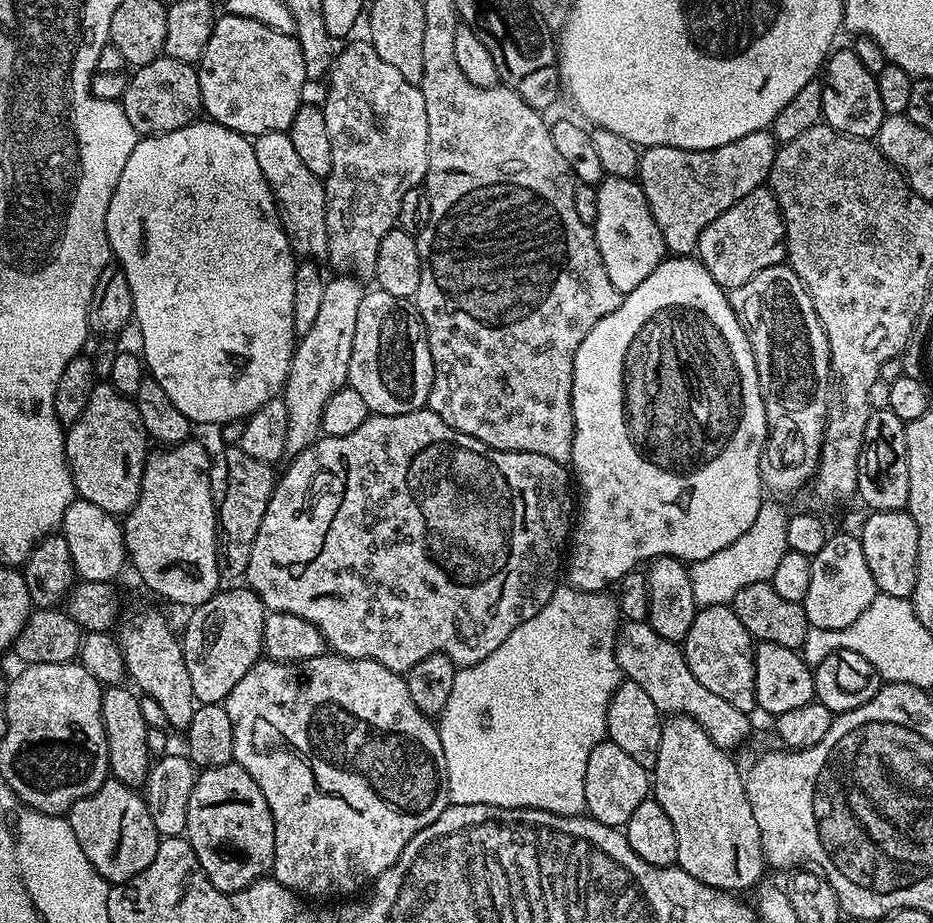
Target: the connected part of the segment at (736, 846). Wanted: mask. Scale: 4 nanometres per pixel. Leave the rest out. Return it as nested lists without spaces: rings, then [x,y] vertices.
[[[686,715],[668,716],[662,723],[662,738],[658,746],[658,758],[654,769],[654,799],[662,806],[662,810],[666,810],[666,818],[670,818],[670,823],[674,825],[674,838],[678,842],[676,864],[680,869],[686,874],[698,878],[698,882],[702,882],[706,886],[722,888],[726,892],[740,894],[743,888],[752,888],[763,878],[766,861],[760,845],[760,821],[754,818],[754,810],[748,801],[748,792],[744,788],[745,777],[742,772],[736,769],[735,762],[728,756],[731,755],[725,749],[719,748],[710,738],[710,734],[706,734],[706,730],[702,730],[702,726],[698,726],[698,722],[694,722]]]

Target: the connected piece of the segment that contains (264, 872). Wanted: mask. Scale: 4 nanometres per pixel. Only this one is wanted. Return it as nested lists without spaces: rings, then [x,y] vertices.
[[[241,764],[206,768],[197,775],[186,811],[185,833],[200,863],[199,871],[218,890],[237,892],[271,873],[274,818],[258,782]]]

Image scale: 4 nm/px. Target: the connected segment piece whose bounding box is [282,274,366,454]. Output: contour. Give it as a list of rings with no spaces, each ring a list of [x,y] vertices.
[[[336,274],[325,283],[322,290],[322,303],[318,310],[318,318],[314,326],[304,336],[299,337],[296,350],[292,354],[292,365],[288,371],[288,380],[282,389],[282,399],[286,410],[290,413],[290,426],[286,430],[286,453],[295,454],[308,448],[321,435],[320,423],[322,410],[326,410],[326,402],[338,389],[348,384],[348,363],[354,346],[354,326],[358,323],[358,306],[362,306],[365,285],[351,274]]]

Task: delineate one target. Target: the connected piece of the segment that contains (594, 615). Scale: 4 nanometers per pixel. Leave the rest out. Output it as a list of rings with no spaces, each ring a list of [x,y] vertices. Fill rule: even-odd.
[[[571,586],[557,587],[556,593],[494,654],[482,658],[482,662],[470,668],[460,668],[454,678],[454,686],[450,690],[450,699],[438,717],[438,731],[442,750],[446,754],[446,774],[448,775],[448,799],[454,804],[485,804],[499,808],[537,808],[563,816],[578,816],[586,809],[586,762],[590,762],[590,750],[598,746],[608,734],[606,726],[606,710],[610,706],[610,698],[614,690],[620,685],[622,673],[616,661],[616,633],[622,627],[620,605],[615,595],[608,596],[603,592],[579,592]]]

